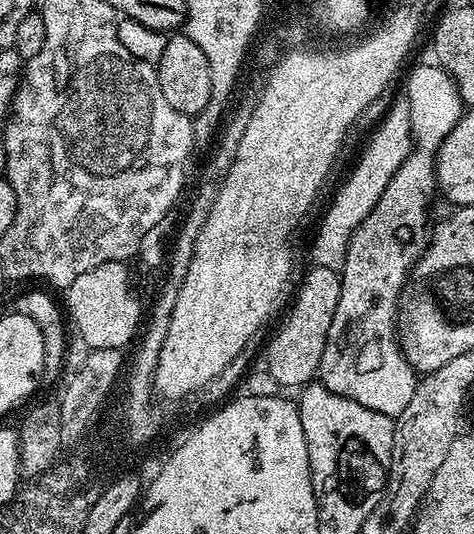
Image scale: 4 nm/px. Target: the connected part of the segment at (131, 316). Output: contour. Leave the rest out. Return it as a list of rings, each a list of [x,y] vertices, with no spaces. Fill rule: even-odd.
[[[106,262],[77,276],[77,280],[73,280],[73,284],[65,288],[66,317],[73,326],[75,321],[74,329],[81,336],[85,336],[85,344],[89,344],[90,349],[123,350],[127,345],[128,347],[132,345],[140,329],[139,302],[131,295],[131,286],[127,283],[131,274],[127,268],[129,268],[127,262]],[[135,329],[137,329],[136,334]],[[131,337],[133,337],[132,342]]]

